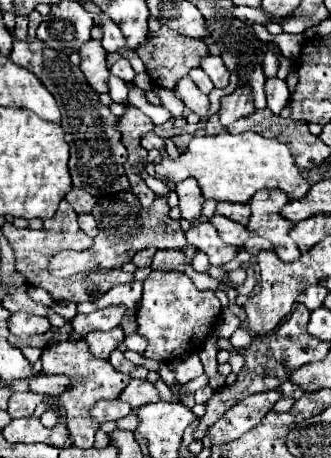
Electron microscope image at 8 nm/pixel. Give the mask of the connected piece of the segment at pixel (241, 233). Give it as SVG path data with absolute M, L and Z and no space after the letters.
M218 214L212 216L210 224L218 230L220 238L228 246L236 246L236 248L240 246L240 248L244 248L244 242L250 238L250 232L246 230L246 226L240 226L236 222L232 222L232 220L224 220L224 216L218 216Z

